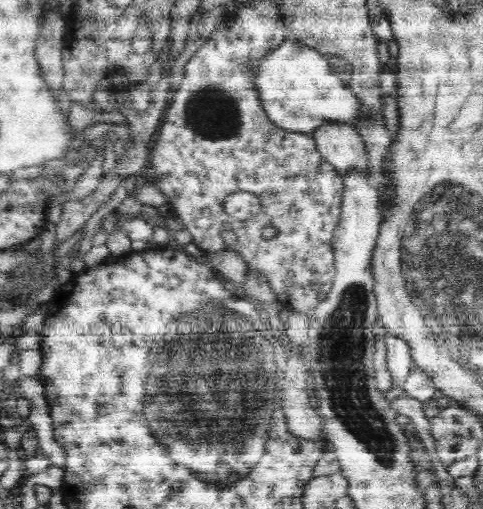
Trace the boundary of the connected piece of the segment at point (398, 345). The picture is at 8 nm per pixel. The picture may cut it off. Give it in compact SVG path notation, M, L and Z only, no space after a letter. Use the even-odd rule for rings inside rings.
M388 333L384 337L386 344L386 360L392 376L393 387L403 387L411 369L415 367L410 346L406 340Z

